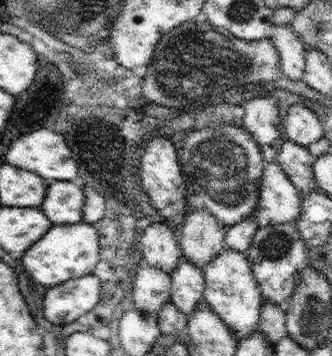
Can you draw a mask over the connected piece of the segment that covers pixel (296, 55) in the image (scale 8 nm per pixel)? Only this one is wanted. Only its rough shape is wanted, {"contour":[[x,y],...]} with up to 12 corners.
{"contour":[[273,26],[281,79],[298,82],[306,48],[292,26]]}

